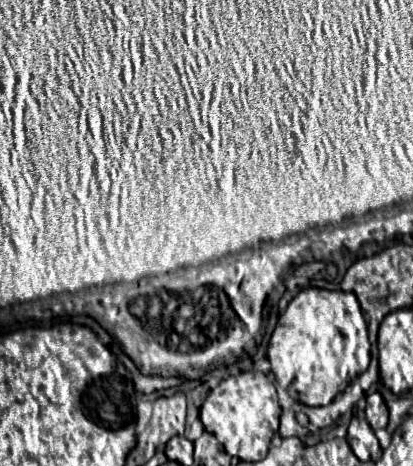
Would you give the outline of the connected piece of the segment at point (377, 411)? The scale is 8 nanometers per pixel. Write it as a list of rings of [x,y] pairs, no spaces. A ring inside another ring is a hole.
[[[378,392],[368,396],[366,418],[368,418],[368,422],[370,422],[370,426],[374,430],[386,428],[386,424],[388,424],[388,408],[386,408],[386,404],[384,404],[384,400],[382,400],[382,396]]]

